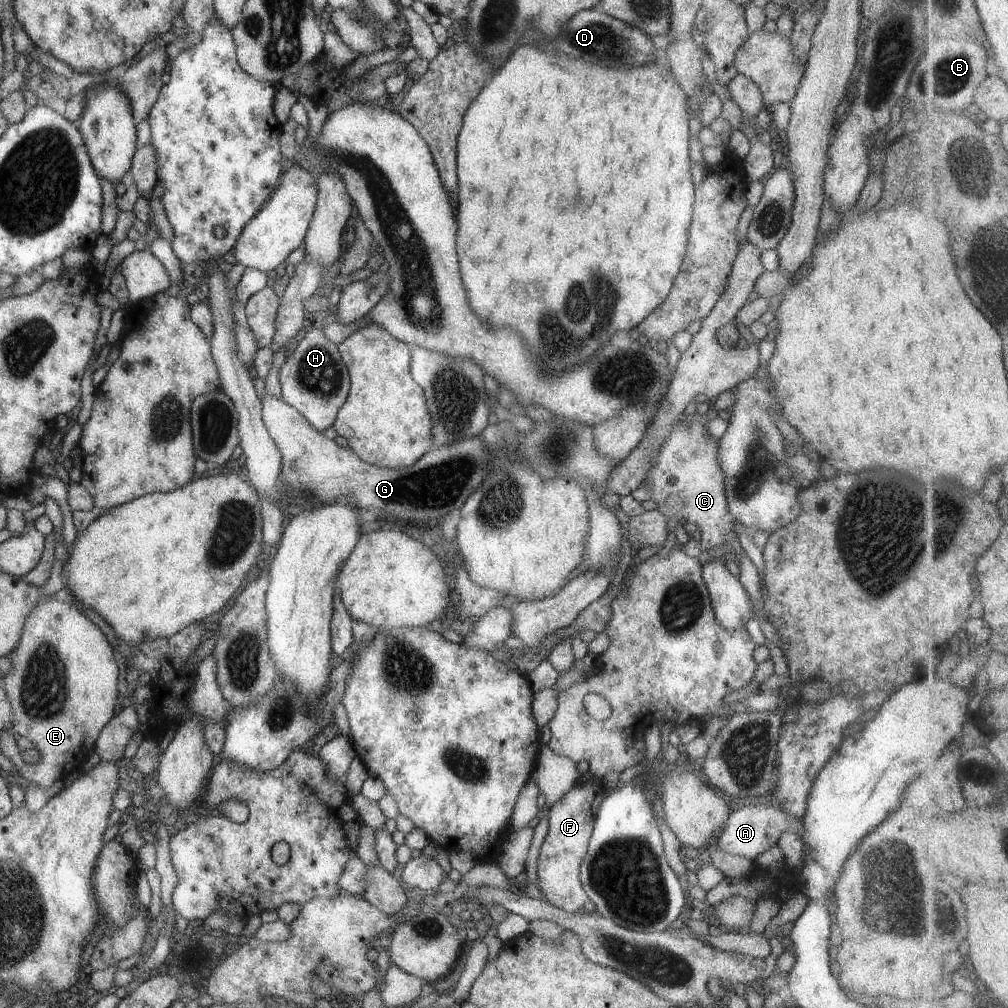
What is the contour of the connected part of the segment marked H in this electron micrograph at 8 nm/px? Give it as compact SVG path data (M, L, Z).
M305 327L279 368L279 399L293 406L305 422L319 434L332 426L339 406L345 402L350 388L348 371L333 345L320 329Z

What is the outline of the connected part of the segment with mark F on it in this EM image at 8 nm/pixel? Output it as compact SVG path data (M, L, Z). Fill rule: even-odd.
M591 777L591 780L581 781L571 790L567 790L549 809L549 827L543 843L539 846L537 856L537 888L542 899L563 912L595 911L595 906L583 892L579 881L579 866L587 852L587 844L592 834L599 802L604 800L605 786L602 780Z

